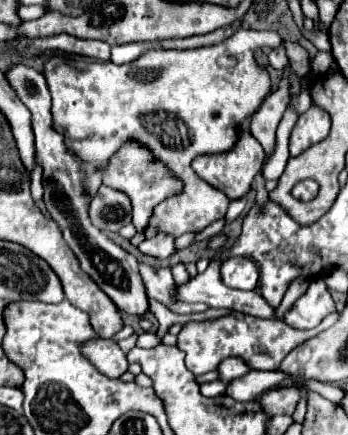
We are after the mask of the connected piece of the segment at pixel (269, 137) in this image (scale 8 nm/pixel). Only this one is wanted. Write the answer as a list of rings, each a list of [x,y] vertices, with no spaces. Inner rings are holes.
[[[282,70],[280,88],[276,92],[272,92],[262,102],[262,106],[256,110],[256,114],[252,114],[252,118],[250,118],[250,132],[258,138],[258,142],[266,150],[266,154],[272,152],[272,148],[274,148],[276,128],[278,128],[278,122],[282,120],[282,114],[284,114],[288,102],[290,102],[290,70]]]

